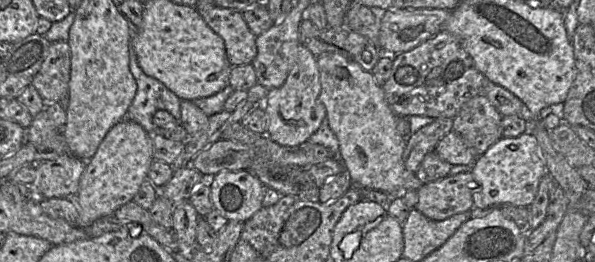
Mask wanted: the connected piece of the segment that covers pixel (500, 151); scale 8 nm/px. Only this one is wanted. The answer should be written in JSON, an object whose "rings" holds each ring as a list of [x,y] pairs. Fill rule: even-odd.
{"rings":[[[527,132],[518,137],[500,138],[477,157],[471,172],[474,178],[473,206],[478,209],[496,208],[503,204],[529,207],[537,195],[541,179],[547,174],[537,139]]]}

